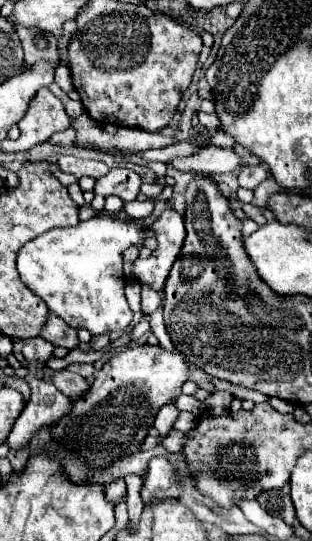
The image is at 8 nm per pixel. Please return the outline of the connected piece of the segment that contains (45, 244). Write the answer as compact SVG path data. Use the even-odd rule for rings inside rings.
M92 217L88 221L80 221L74 227L52 229L28 241L18 251L18 259L16 259L18 273L20 273L20 279L26 283L26 287L44 299L50 313L62 317L70 327L74 329L84 327L94 335L110 333L116 329L126 329L132 321L132 311L124 297L126 277L122 271L122 251L128 249L130 245L142 245L146 235L152 237L152 231L148 227L140 227L140 225L126 223L126 221L116 221L110 217Z

